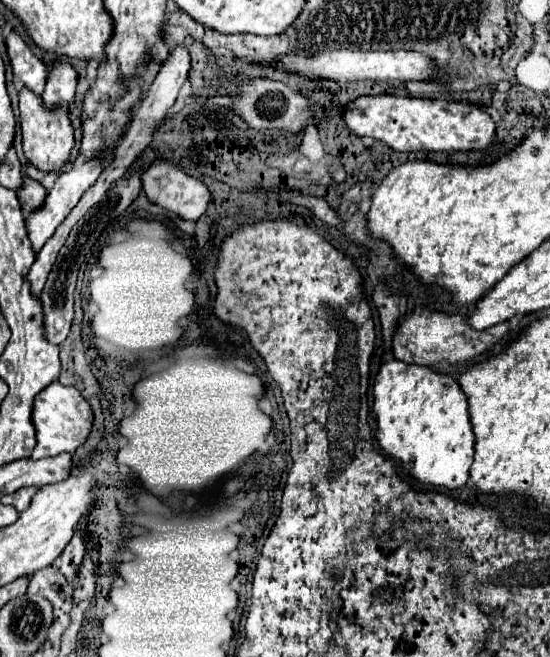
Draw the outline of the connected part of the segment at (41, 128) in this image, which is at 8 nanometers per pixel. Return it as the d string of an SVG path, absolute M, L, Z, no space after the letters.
M22 89L20 91L20 129L22 129L26 159L42 173L60 173L74 149L74 135L72 135L72 125L66 109L44 109L40 97L32 95L28 89Z

